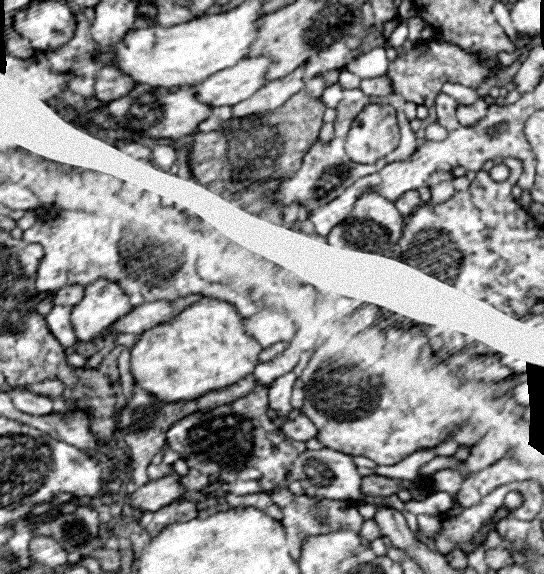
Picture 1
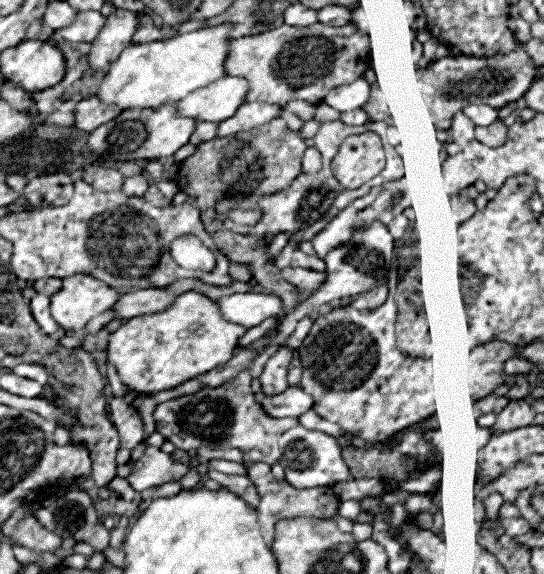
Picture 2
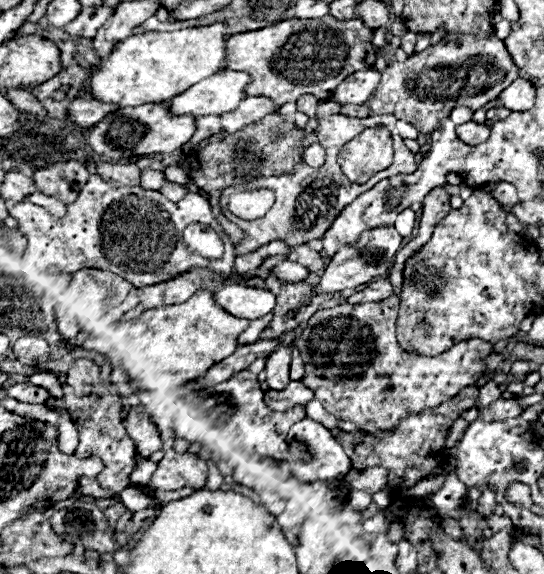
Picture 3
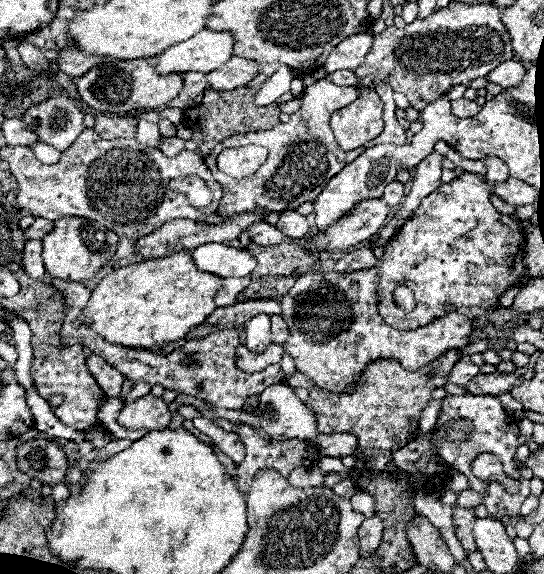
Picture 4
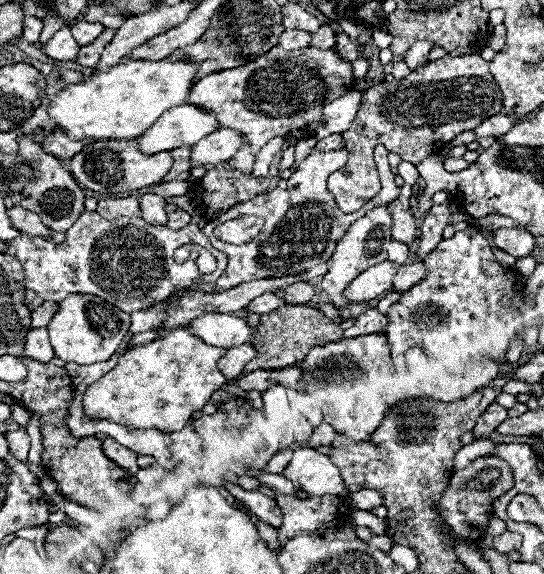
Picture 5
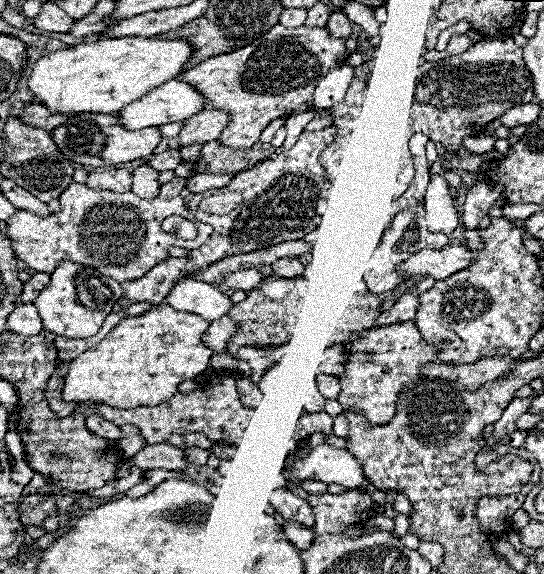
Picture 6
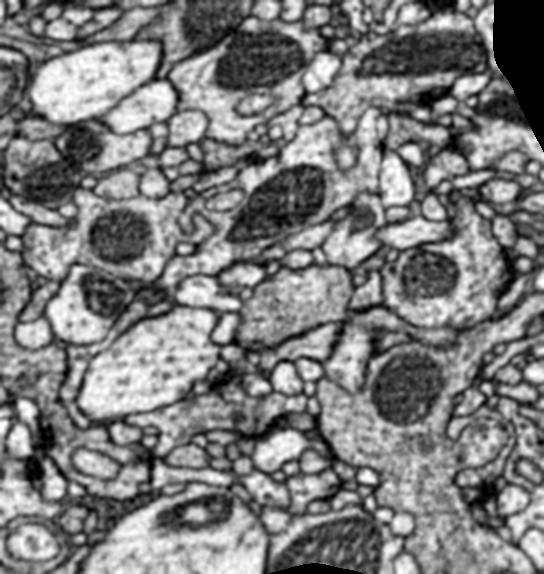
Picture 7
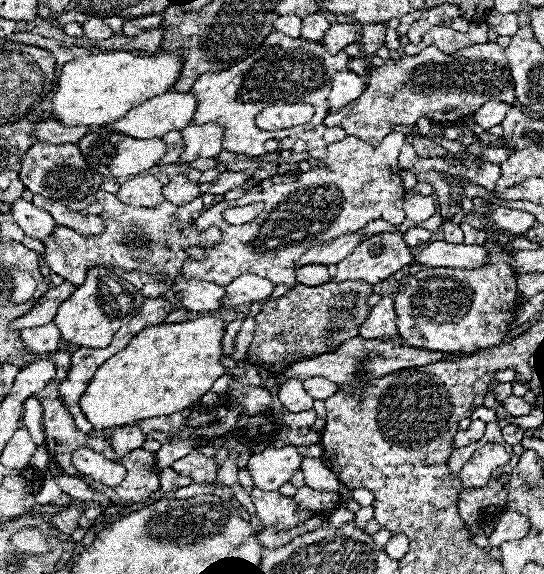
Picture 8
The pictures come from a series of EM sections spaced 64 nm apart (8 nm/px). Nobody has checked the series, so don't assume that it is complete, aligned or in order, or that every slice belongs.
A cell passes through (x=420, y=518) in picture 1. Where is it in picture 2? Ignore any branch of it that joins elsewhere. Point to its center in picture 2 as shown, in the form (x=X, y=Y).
(x=419, y=504)

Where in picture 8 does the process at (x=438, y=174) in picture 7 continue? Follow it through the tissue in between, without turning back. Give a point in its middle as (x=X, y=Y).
(x=472, y=191)

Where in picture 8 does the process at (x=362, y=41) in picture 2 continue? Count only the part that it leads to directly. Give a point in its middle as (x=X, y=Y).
(x=284, y=70)

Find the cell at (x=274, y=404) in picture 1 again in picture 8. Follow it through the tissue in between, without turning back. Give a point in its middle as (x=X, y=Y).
(x=292, y=394)

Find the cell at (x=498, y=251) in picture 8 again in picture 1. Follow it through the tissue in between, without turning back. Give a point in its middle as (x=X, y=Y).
(x=480, y=256)

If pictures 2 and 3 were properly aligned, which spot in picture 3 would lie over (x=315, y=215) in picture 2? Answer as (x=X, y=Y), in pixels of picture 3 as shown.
(x=320, y=208)

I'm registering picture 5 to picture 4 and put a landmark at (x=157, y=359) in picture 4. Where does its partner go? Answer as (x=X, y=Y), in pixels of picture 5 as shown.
(x=173, y=433)

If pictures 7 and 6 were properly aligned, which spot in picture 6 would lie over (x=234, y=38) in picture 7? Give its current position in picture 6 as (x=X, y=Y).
(x=255, y=48)

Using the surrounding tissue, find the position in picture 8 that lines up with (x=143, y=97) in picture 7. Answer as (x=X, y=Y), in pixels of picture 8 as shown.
(x=169, y=103)

